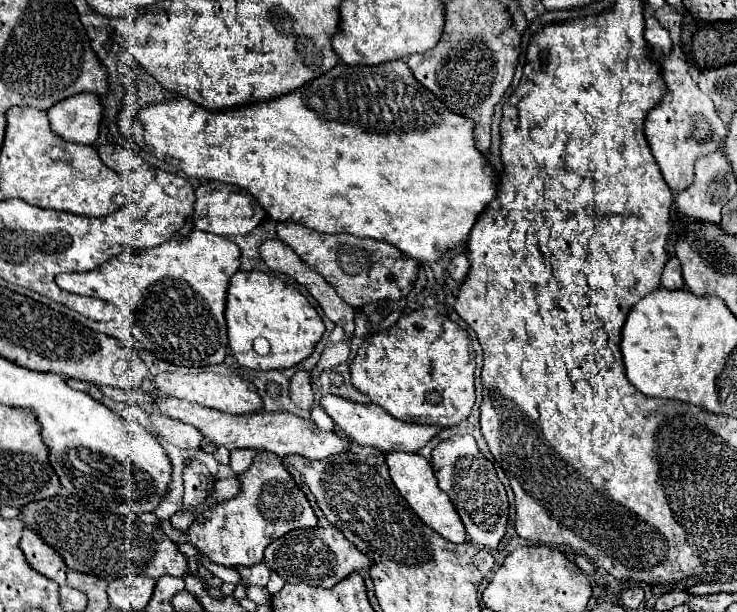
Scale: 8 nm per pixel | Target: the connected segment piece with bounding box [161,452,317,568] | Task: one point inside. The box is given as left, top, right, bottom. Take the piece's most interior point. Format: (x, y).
(234, 533)

